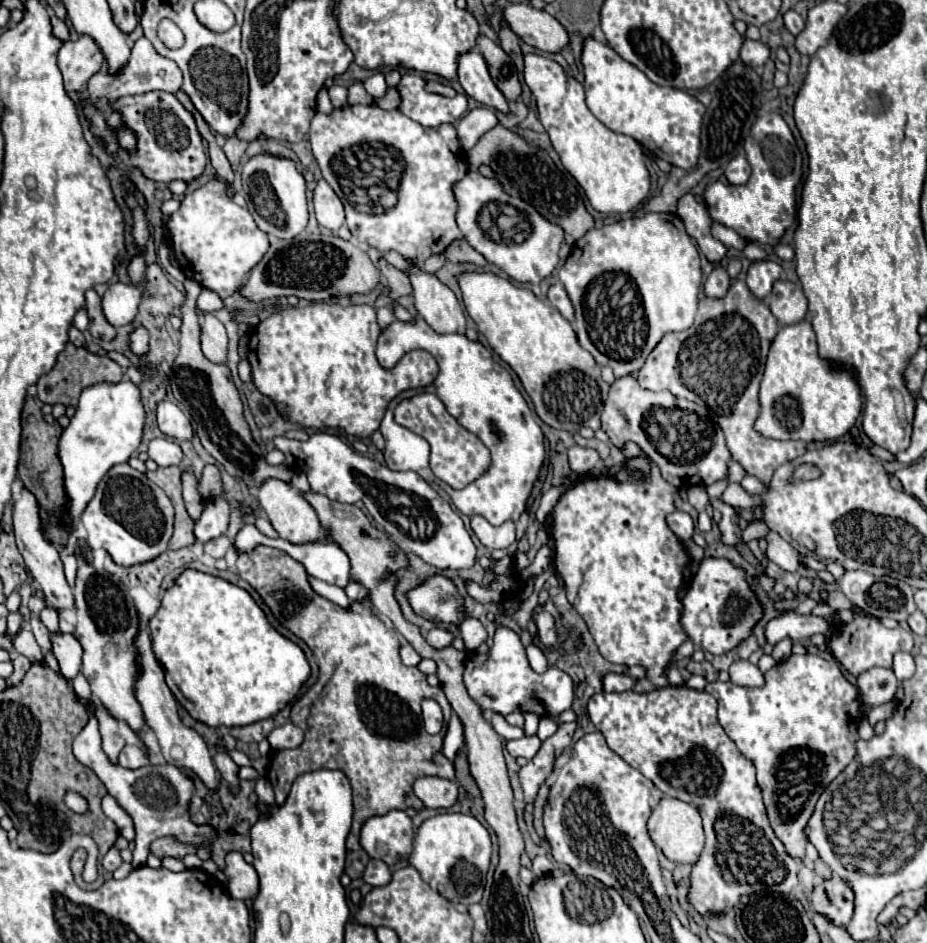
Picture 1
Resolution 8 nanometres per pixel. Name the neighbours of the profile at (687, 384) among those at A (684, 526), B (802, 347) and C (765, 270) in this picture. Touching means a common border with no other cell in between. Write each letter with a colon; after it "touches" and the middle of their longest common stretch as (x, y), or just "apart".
A: apart
B: touches (759, 404)
C: touches (751, 292)

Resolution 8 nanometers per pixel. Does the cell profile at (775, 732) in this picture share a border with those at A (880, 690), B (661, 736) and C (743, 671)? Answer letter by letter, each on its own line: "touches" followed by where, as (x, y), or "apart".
A: touches (858, 694)
B: touches (725, 731)
C: touches (748, 685)

